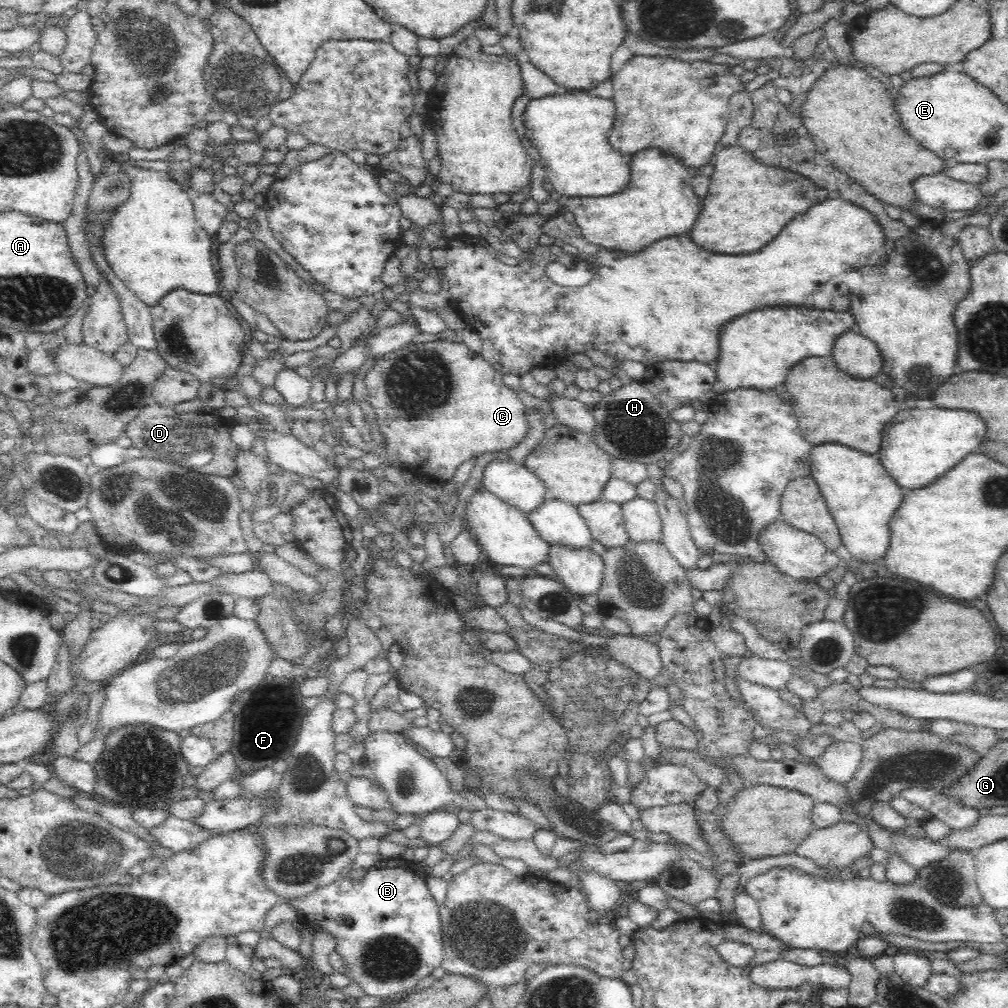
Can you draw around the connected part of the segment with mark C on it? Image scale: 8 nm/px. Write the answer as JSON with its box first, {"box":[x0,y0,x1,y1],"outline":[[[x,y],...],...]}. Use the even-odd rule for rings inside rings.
{"box":[364,339,528,484],"outline":[[[453,339],[435,342],[424,342],[424,344],[404,344],[403,347],[397,348],[395,351],[388,352],[382,359],[376,361],[366,378],[364,378],[366,384],[366,392],[368,392],[367,399],[375,412],[375,419],[378,425],[378,432],[382,434],[384,438],[384,444],[380,445],[380,450],[384,452],[384,460],[382,464],[386,467],[392,467],[394,469],[399,468],[404,472],[410,472],[416,477],[417,483],[427,481],[430,483],[434,480],[441,480],[443,484],[452,481],[456,470],[468,462],[468,460],[474,460],[478,456],[484,456],[484,454],[490,454],[490,452],[505,452],[510,448],[514,448],[516,444],[523,442],[528,434],[528,421],[526,419],[526,407],[520,397],[518,396],[517,389],[510,389],[506,386],[502,380],[502,376],[497,374],[488,362],[486,362],[482,355],[471,351],[462,342],[456,342]]]}

